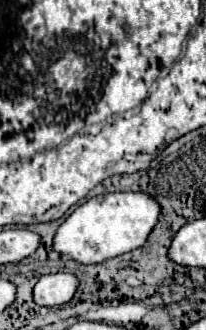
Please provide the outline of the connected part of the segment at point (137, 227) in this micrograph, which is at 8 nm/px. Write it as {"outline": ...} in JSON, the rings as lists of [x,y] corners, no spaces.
{"outline":[[[143,192],[101,194],[77,206],[65,218],[53,236],[51,248],[63,258],[75,260],[79,264],[99,264],[143,246],[151,228],[157,224],[157,218],[159,204],[155,204],[151,196],[143,196]]]}

